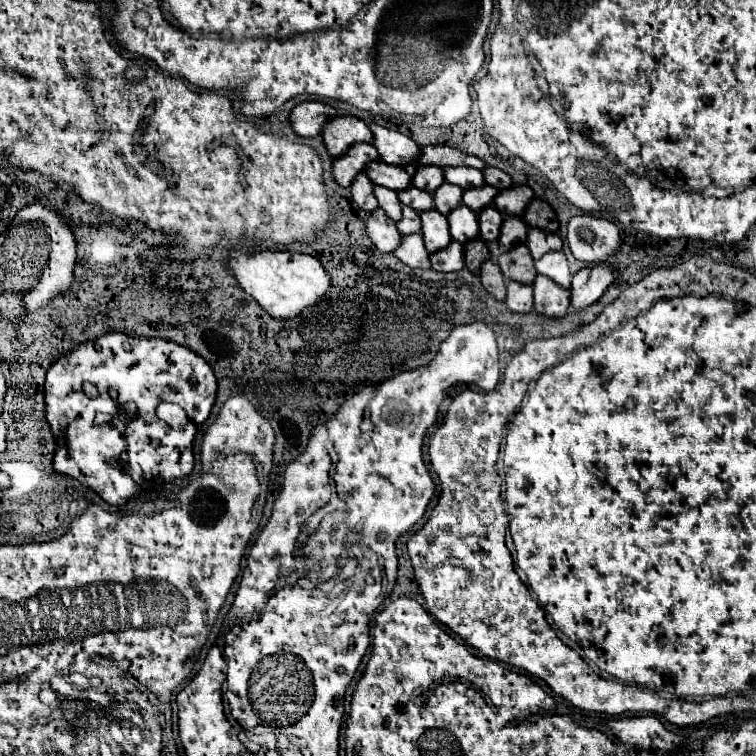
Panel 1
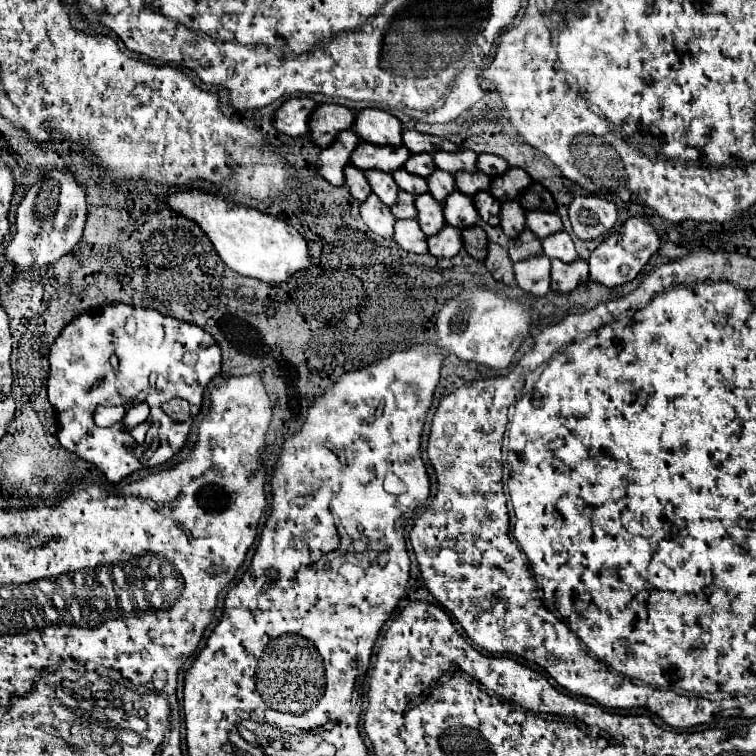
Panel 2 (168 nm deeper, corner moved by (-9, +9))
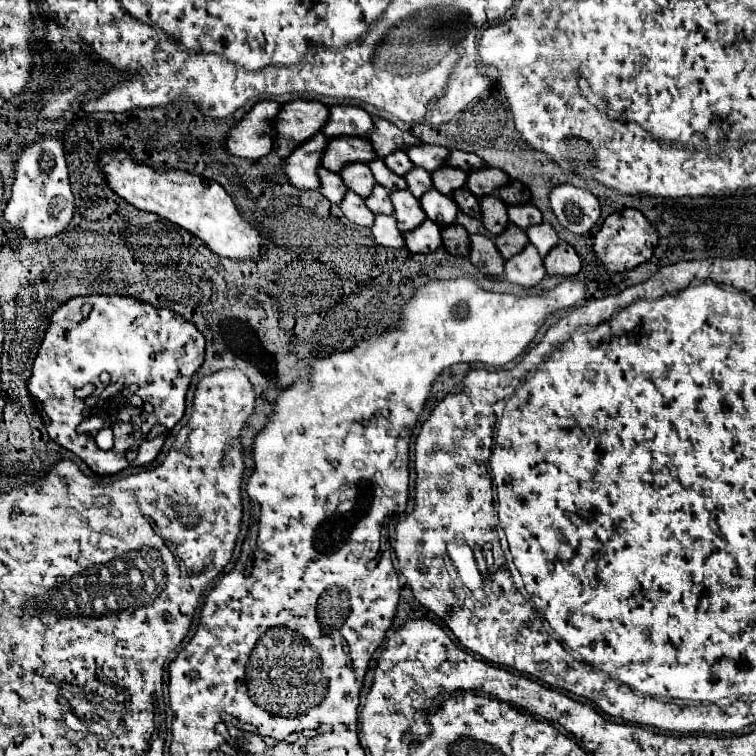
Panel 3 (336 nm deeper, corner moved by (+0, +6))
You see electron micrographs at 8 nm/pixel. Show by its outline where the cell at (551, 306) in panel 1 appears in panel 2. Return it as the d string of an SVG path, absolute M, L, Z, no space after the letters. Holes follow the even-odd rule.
M581 258L569 264L561 260L551 260L551 288L555 292L563 292L563 294L571 292L587 278L589 278L589 266Z

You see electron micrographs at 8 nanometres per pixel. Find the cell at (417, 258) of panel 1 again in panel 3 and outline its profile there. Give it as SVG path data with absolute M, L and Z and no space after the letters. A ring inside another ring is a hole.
M376 215L372 235L382 247L394 247L394 249L406 247L402 231L398 231L398 225L392 215Z

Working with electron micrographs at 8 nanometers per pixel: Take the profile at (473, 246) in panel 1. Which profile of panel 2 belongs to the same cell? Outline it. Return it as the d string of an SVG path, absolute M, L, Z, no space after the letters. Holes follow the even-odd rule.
M469 226L461 230L461 238L463 238L463 248L475 258L475 260L485 260L487 256L487 234L483 232L483 228L479 226Z

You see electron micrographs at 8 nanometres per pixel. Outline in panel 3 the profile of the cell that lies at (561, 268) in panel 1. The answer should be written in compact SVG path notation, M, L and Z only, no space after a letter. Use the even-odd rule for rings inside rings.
M540 223L540 225L532 225L528 231L526 231L530 243L538 249L540 257L546 257L550 253L550 249L554 249L560 239L558 239L558 233L554 231L554 227L550 223Z

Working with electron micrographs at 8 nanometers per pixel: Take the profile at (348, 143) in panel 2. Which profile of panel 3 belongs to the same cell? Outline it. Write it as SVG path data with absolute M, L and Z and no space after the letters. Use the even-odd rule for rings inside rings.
M316 133L302 149L294 149L294 153L286 159L284 171L290 177L290 183L298 189L320 189L318 169L322 167L322 157L328 147L328 137L324 133Z

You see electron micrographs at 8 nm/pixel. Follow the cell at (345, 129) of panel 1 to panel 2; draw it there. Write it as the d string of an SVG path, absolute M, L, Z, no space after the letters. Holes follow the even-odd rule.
M319 104L309 118L309 136L319 148L327 148L341 130L351 128L355 114L339 104Z

